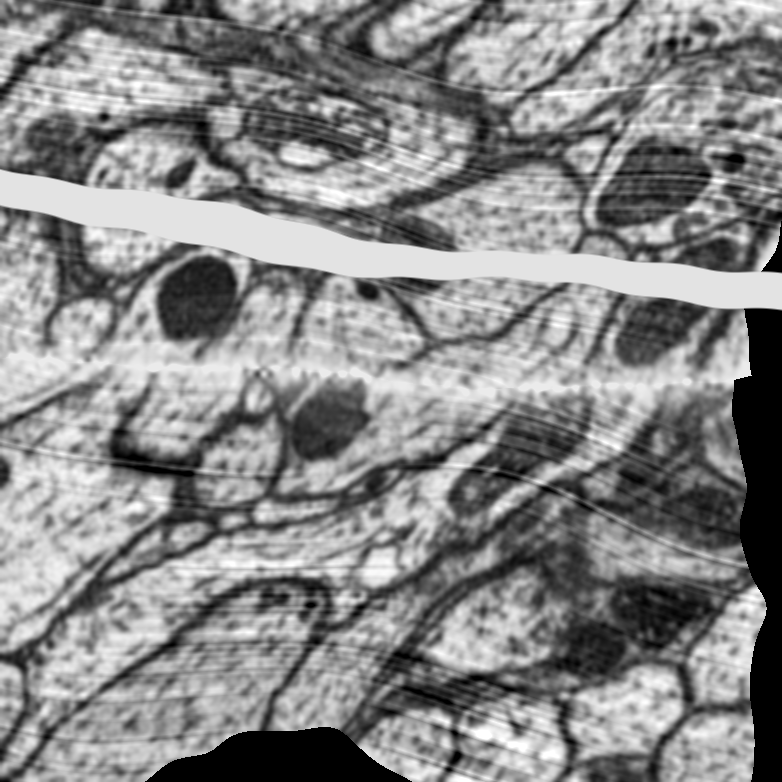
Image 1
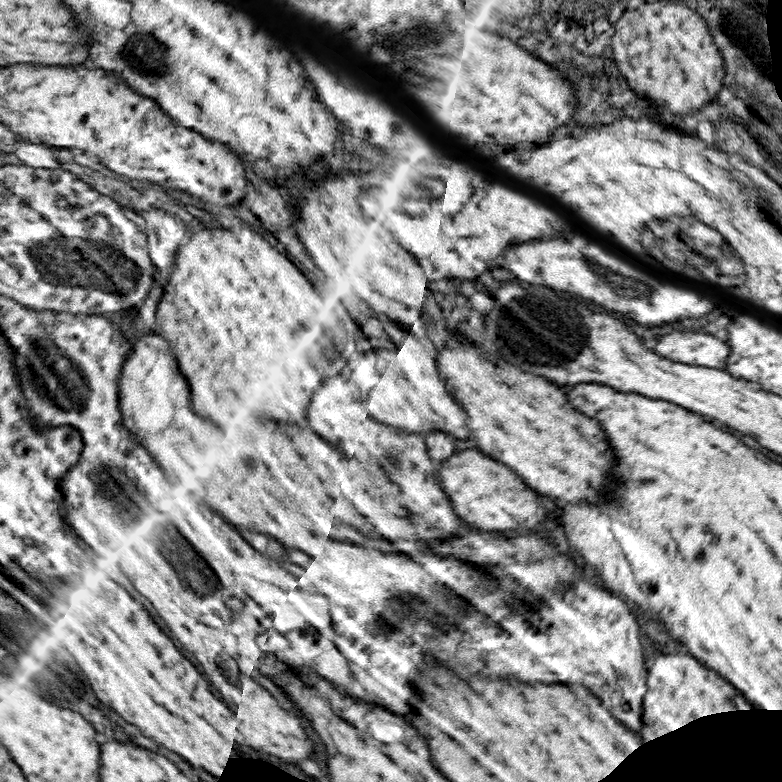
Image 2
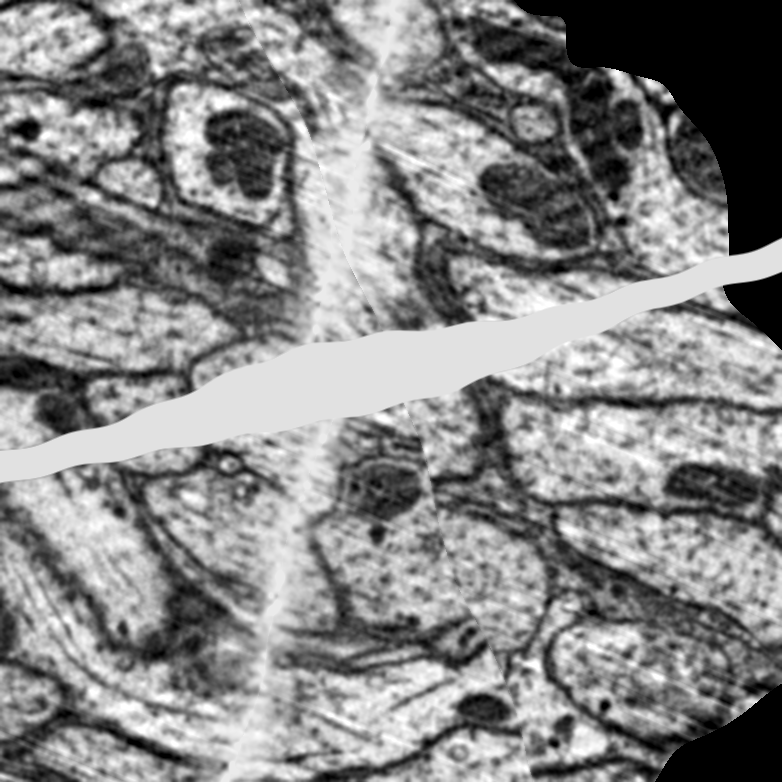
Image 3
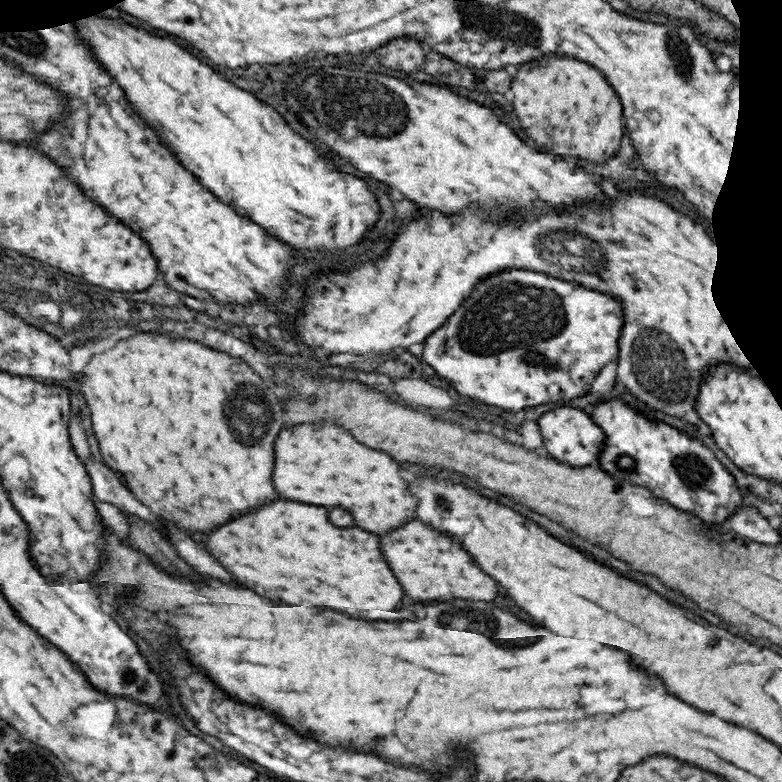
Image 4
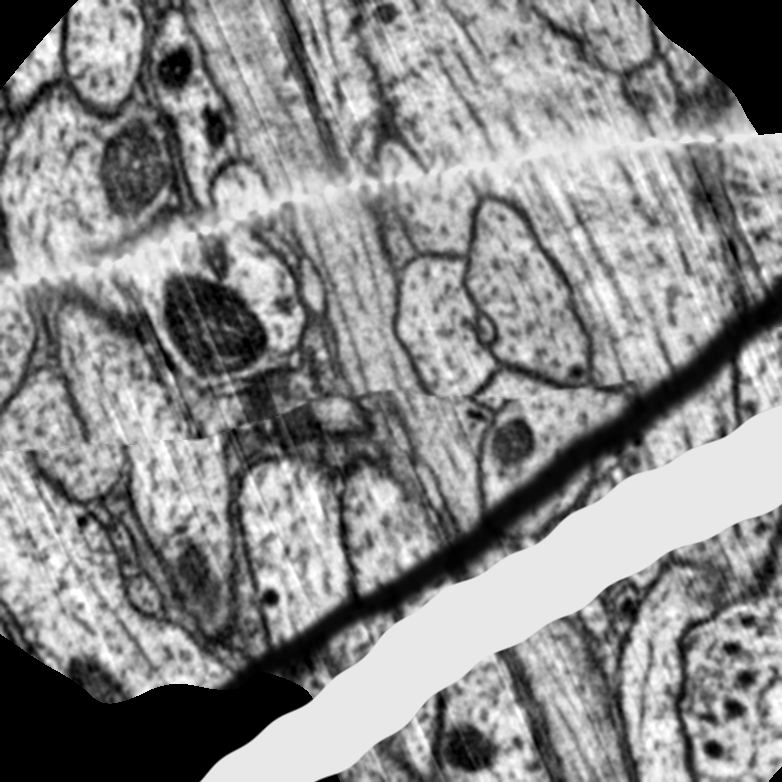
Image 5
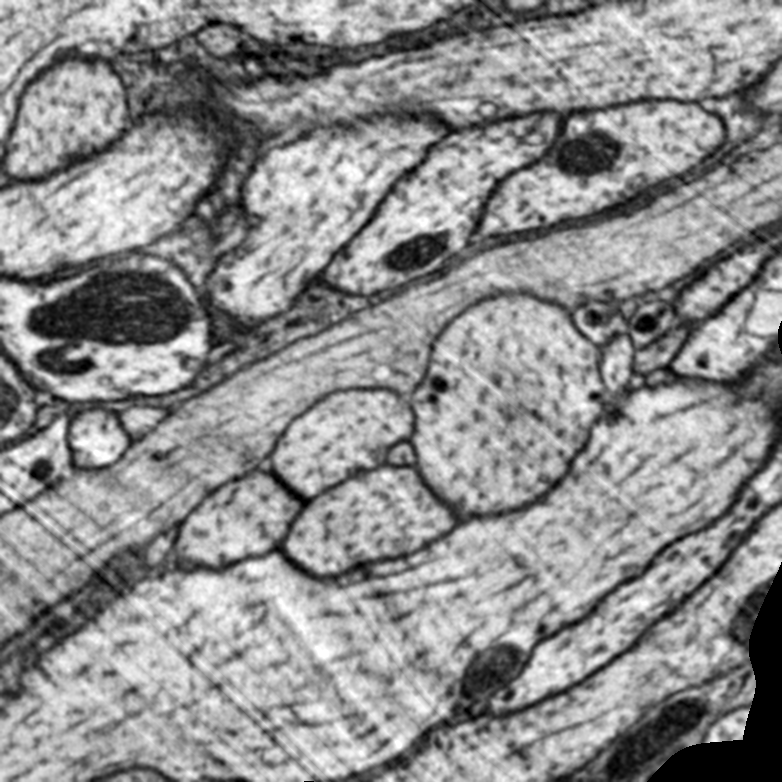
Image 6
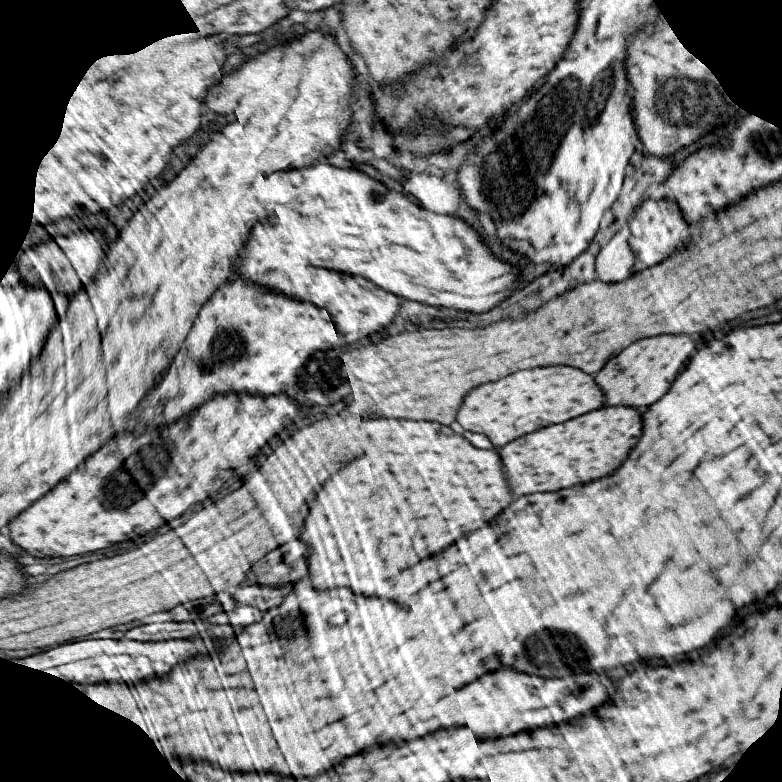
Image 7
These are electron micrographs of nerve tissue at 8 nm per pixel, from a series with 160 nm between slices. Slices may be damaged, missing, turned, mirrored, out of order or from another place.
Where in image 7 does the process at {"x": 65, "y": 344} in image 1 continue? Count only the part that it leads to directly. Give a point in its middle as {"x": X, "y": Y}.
{"x": 654, "y": 233}

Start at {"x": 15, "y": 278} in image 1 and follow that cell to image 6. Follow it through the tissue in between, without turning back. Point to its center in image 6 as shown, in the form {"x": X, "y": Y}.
{"x": 0, "y": 480}

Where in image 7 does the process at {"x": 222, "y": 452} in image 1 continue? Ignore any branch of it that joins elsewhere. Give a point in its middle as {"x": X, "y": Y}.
{"x": 639, "y": 376}

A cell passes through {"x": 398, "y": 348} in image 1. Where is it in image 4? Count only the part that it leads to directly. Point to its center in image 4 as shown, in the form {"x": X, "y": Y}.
{"x": 322, "y": 466}

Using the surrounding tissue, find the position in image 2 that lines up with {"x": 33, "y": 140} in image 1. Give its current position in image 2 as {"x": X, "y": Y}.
{"x": 724, "y": 265}

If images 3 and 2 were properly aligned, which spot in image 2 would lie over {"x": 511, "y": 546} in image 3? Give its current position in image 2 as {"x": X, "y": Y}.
{"x": 252, "y": 261}

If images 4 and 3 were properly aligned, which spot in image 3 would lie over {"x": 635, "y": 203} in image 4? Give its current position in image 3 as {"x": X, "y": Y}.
{"x": 260, "y": 23}

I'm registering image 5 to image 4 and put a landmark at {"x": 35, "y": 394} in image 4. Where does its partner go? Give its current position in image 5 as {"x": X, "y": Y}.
{"x": 631, "y": 634}

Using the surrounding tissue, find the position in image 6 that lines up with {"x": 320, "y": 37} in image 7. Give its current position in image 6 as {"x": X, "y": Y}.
{"x": 136, "y": 81}

